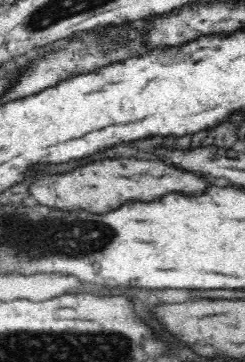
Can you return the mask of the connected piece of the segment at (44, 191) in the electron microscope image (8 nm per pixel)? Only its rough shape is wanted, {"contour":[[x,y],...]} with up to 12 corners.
{"contour":[[101,160],[37,174],[29,192],[57,210],[105,214],[211,182],[155,160]]}

